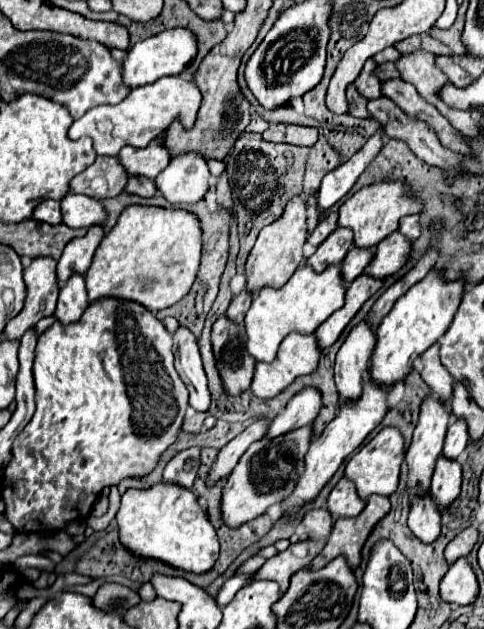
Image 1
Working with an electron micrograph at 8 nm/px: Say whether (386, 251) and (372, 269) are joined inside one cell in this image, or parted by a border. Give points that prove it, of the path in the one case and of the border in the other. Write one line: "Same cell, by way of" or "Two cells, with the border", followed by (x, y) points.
Same cell, by way of (381, 262)

